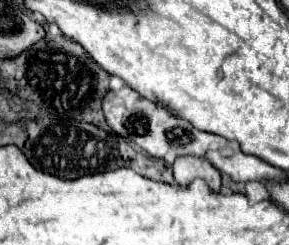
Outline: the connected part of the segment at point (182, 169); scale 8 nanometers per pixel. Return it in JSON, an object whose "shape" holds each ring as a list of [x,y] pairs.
{"shape":[[[178,156],[174,166],[172,166],[172,172],[174,172],[174,180],[180,186],[188,186],[194,178],[202,178],[202,180],[208,182],[208,186],[212,190],[220,192],[222,176],[210,164],[210,160],[206,160],[206,158],[200,158],[200,156]]]}

